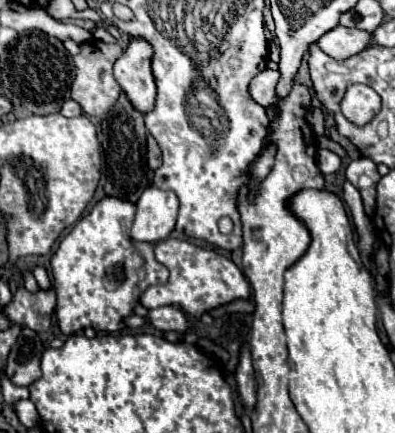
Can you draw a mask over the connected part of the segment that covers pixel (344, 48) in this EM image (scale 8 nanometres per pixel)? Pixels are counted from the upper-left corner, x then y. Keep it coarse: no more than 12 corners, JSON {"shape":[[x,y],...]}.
{"shape":[[338,25],[318,45],[334,59],[348,59],[366,49],[368,31]]}

